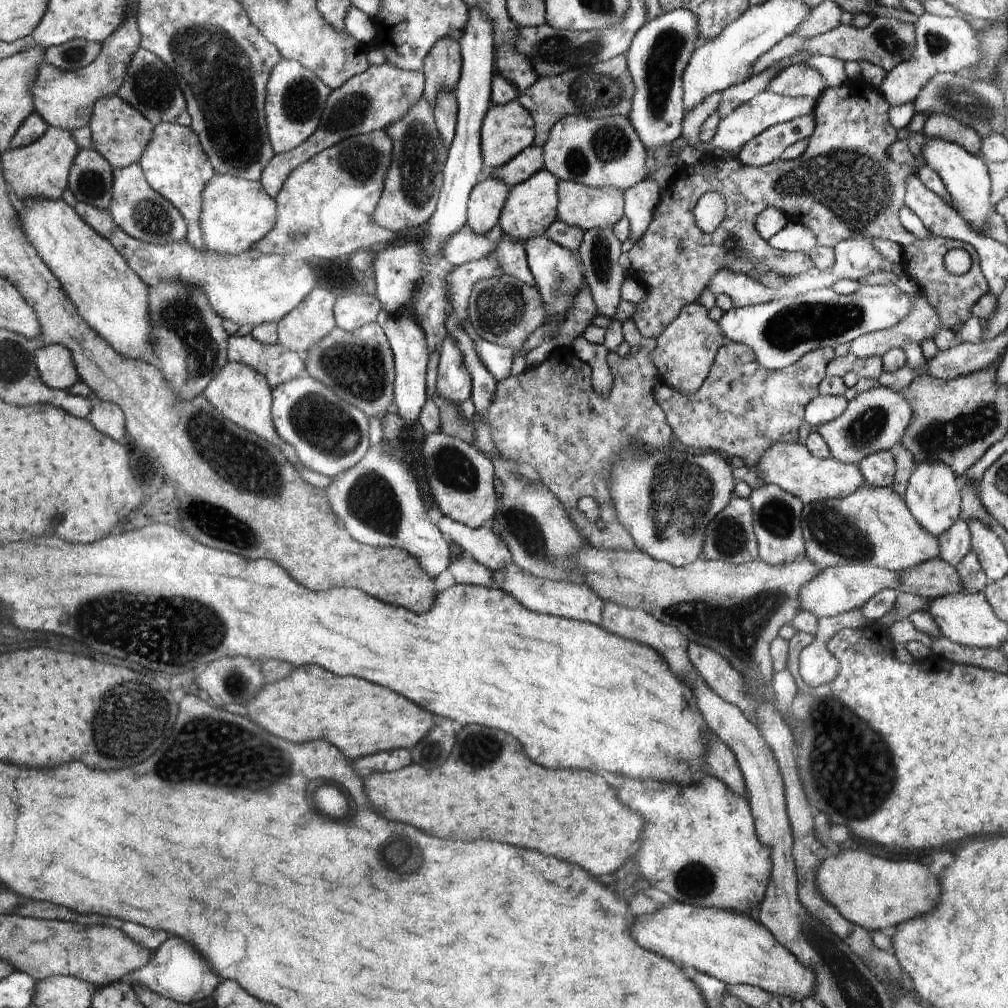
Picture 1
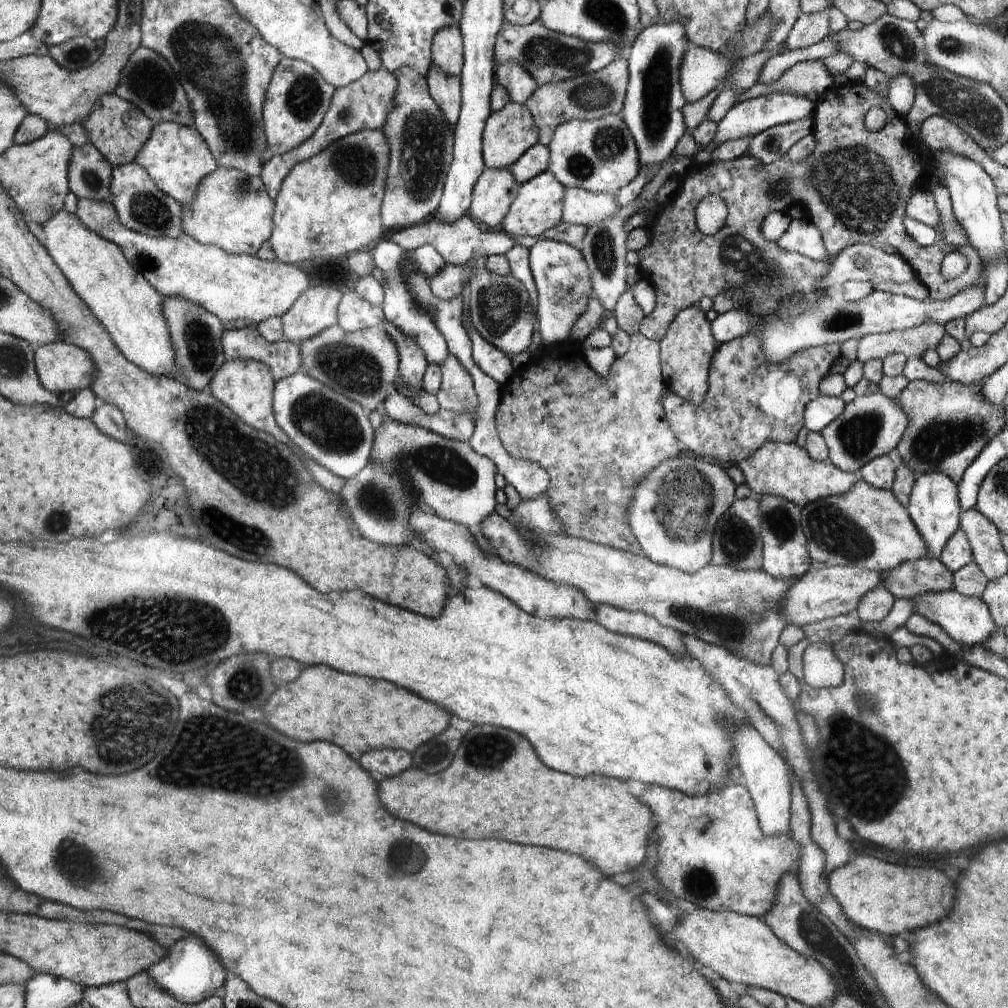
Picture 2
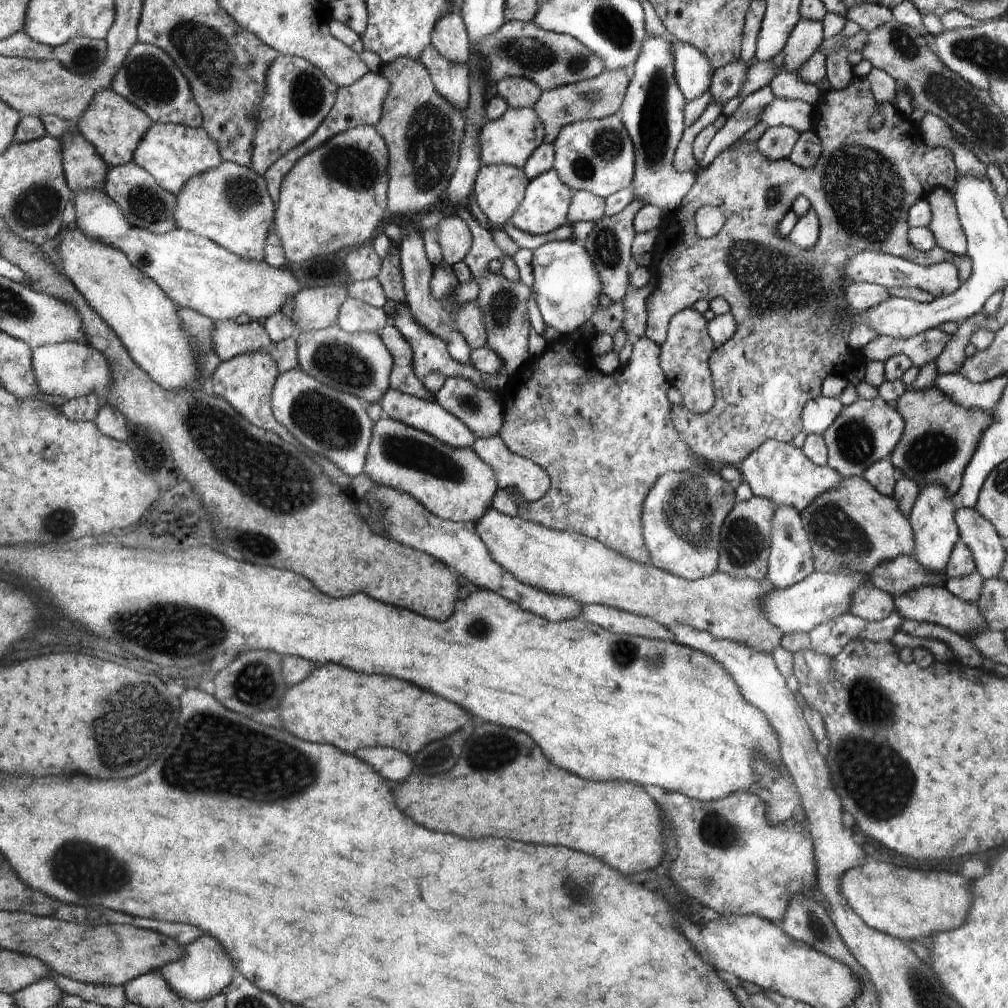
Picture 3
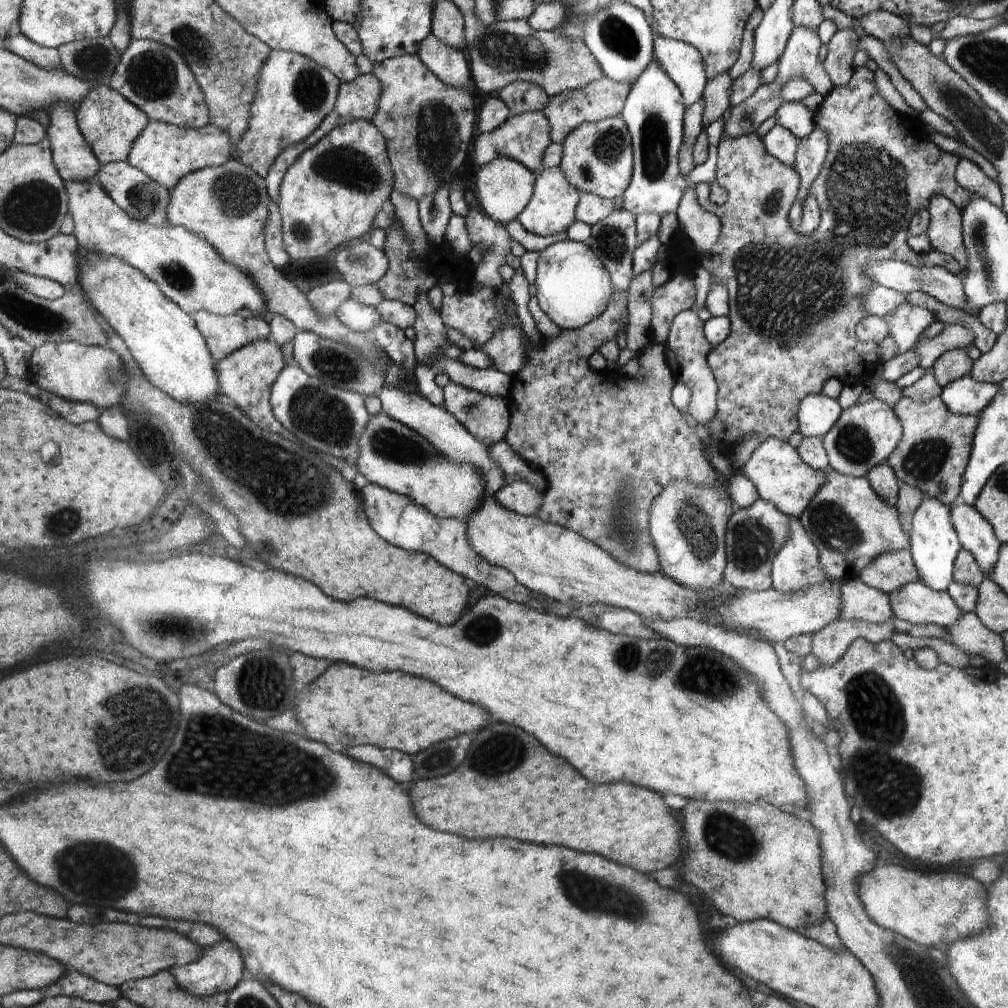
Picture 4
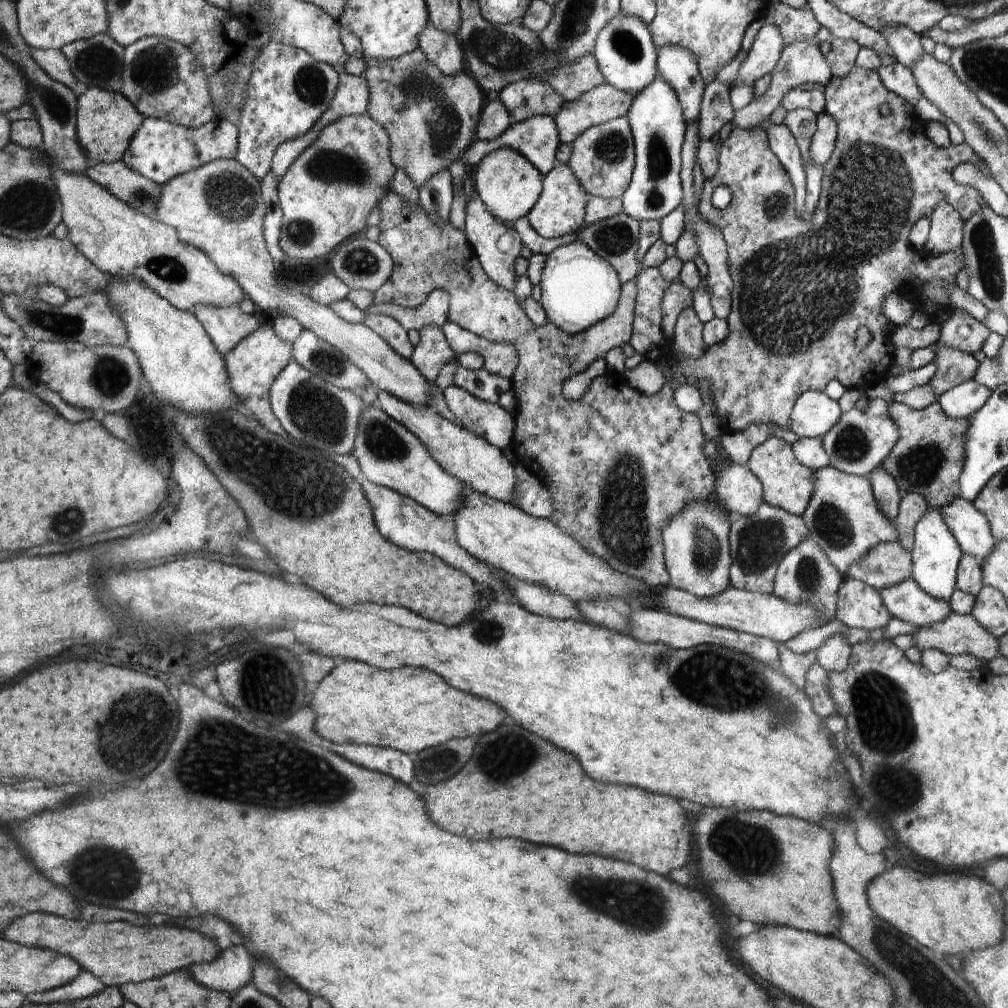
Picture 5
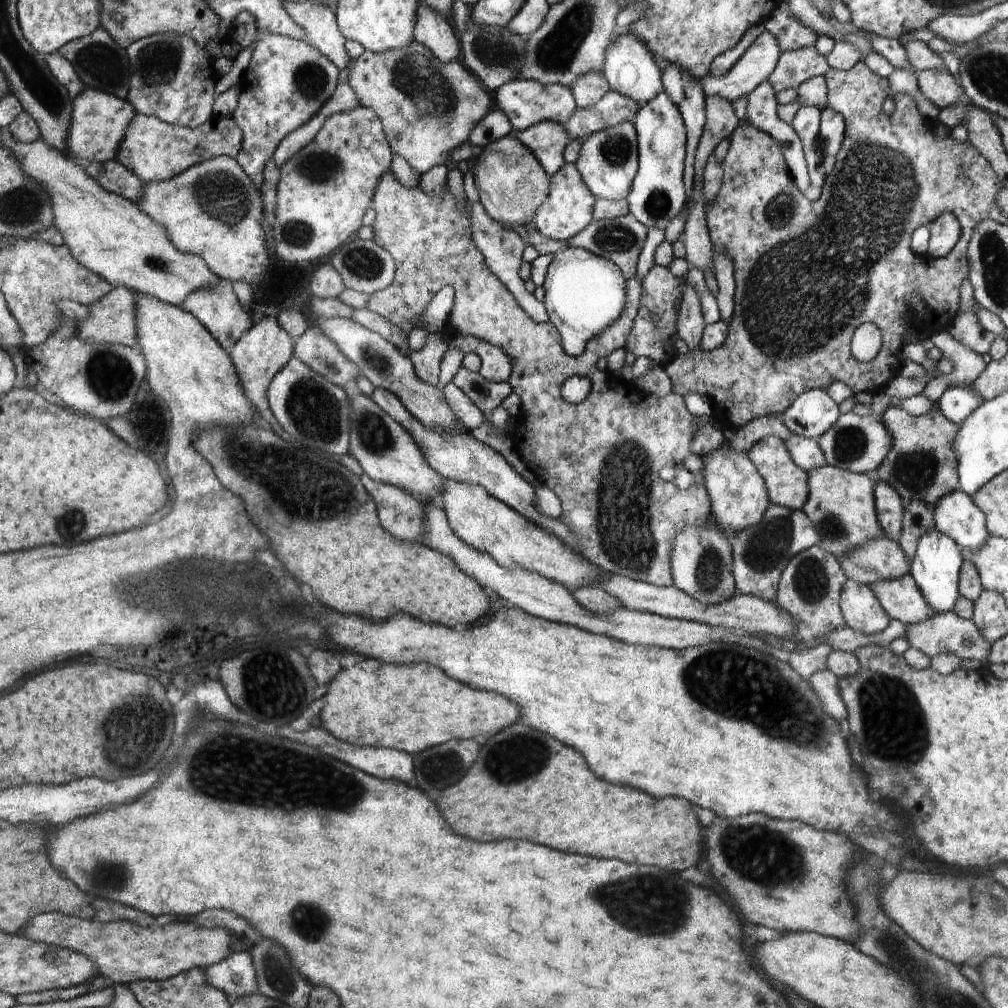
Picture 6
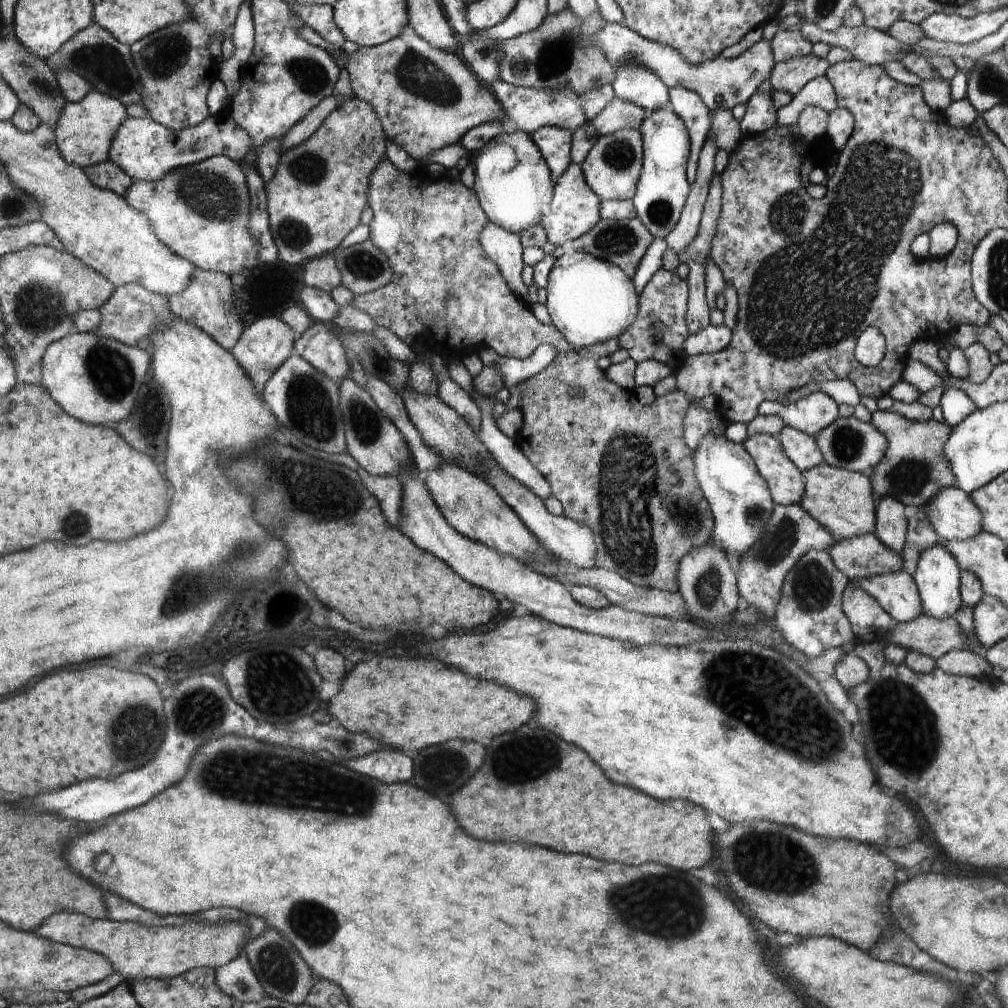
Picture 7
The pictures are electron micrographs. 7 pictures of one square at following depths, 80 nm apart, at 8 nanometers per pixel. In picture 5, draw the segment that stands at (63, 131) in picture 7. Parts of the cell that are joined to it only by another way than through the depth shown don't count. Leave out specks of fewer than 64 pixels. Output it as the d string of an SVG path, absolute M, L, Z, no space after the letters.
M88 87L78 96L79 145L92 163L120 161L144 119L143 114L135 109L135 105L124 94L100 87Z

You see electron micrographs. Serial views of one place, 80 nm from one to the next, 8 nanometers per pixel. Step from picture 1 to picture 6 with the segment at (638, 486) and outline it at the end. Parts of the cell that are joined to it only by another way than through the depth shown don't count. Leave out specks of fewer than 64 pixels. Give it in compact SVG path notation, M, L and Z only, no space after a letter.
M714 516L704 527L686 527L677 535L671 550L671 573L675 587L699 600L705 607L722 604L735 596L734 551Z

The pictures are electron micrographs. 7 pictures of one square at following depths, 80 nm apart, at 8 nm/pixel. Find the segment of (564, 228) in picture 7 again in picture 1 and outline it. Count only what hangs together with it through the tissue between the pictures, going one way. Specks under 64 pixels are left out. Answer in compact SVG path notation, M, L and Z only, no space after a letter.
M544 168L512 188L512 193L507 198L507 204L499 220L505 237L524 243L528 239L544 236L550 226L558 220L559 181L551 171Z

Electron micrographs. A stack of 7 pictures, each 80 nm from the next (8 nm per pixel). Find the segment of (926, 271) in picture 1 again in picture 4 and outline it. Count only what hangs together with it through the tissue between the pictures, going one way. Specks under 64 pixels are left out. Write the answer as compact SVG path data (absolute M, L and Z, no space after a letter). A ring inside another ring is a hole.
M857 67L854 68L852 78L848 84L844 86L833 87L833 89L824 97L821 104L820 110L816 112L815 123L818 127L823 128L829 134L829 151L825 163L823 164L820 174L816 177L816 180L811 184L809 192L812 191L815 199L819 206L819 223L815 228L815 231L811 235L800 235L796 236L797 232L790 228L788 215L791 206L794 204L796 194L800 186L800 177L798 171L791 166L780 162L779 159L774 158L771 154L768 154L766 144L763 139L758 135L756 131L739 136L738 138L724 137L719 142L718 157L717 157L717 182L720 186L726 188L728 191L728 199L722 206L714 204L710 198L710 186L708 183L698 183L695 186L697 192L698 202L702 205L704 210L715 214L721 222L721 233L718 242L713 246L713 250L710 255L698 256L691 254L692 250L689 246L687 236L679 228L676 232L676 236L672 238L672 242L666 244L669 248L666 252L661 253L661 258L668 260L672 265L672 271L668 282L655 288L653 295L651 296L650 302L652 305L652 320L650 330L653 332L653 337L656 343L665 343L669 330L671 329L672 321L678 313L682 313L688 309L696 308L696 288L694 287L694 276L693 270L696 268L694 264L705 268L710 274L711 278L714 277L717 281L722 281L729 292L729 314L727 317L731 322L730 334L720 344L713 346L707 356L707 363L714 375L717 382L717 411L716 416L711 426L706 429L707 433L703 429L699 429L702 432L703 441L707 449L720 448L726 450L731 455L735 452L738 446L742 445L744 441L750 440L750 438L760 435L763 440L768 437L779 438L781 441L786 441L787 438L799 430L799 422L797 418L798 408L800 402L806 398L809 394L820 394L823 384L829 378L846 378L848 380L854 380L856 376L862 376L864 374L865 380L872 380L876 378L876 372L878 368L882 368L884 362L881 362L881 358L877 353L877 344L874 342L863 343L858 341L856 338L855 328L856 324L863 318L866 318L869 314L862 309L862 298L866 296L866 292L877 286L877 282L874 279L868 279L865 274L864 266L866 263L871 261L902 261L912 265L913 267L942 267L949 270L952 274L958 276L961 273L961 265L952 256L935 251L934 249L917 253L910 248L907 243L907 237L909 234L909 224L912 216L919 210L928 209L931 198L933 196L943 196L949 198L961 212L965 209L965 204L969 202L971 198L971 192L962 188L955 179L955 170L958 161L961 159L956 153L947 153L941 150L929 137L928 125L920 118L920 116L910 117L896 111L879 93L874 83L874 72L868 67ZM820 244L832 244L832 250L830 252L836 252L832 256L836 256L836 260L792 260L792 248L798 248L798 250L816 250L816 246Z

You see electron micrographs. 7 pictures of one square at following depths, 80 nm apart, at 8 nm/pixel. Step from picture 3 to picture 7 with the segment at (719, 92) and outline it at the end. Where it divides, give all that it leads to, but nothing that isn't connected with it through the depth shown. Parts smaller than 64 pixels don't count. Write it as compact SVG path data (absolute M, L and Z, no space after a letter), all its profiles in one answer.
M718 109L714 114L710 114L711 128L710 134L718 149L723 148L728 152L734 152L743 138L743 132L739 122L733 117L732 111Z

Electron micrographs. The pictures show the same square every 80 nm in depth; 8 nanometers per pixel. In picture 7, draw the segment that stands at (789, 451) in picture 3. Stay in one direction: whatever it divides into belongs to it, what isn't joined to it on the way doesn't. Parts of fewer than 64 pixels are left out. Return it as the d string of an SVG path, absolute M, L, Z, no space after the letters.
M754 433L745 438L743 445L766 479L776 506L800 504L806 492L803 473L783 453L778 436Z

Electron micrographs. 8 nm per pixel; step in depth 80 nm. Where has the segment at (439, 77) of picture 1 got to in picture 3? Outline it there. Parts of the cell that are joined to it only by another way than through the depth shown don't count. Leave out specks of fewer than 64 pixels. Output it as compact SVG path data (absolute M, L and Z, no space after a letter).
M460 10L444 14L431 32L431 45L449 61L469 62L471 46L465 20Z

